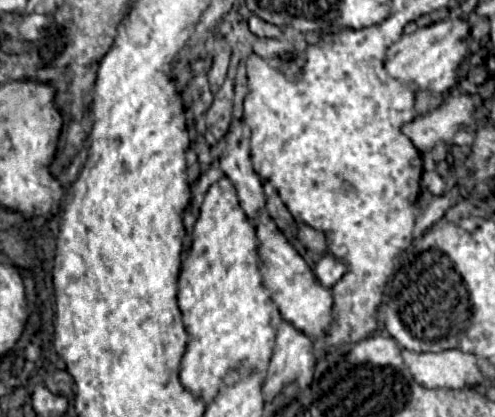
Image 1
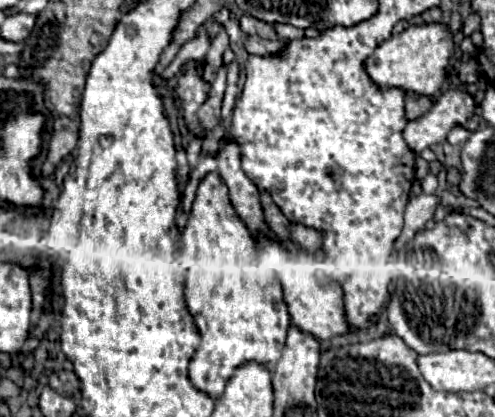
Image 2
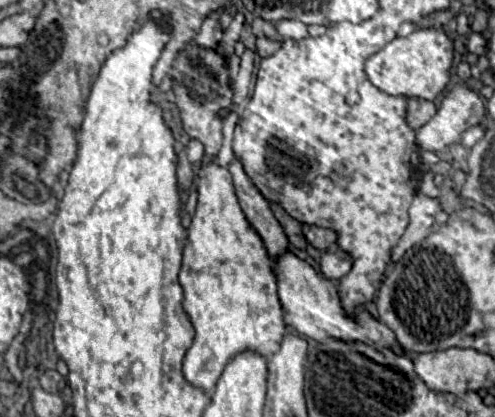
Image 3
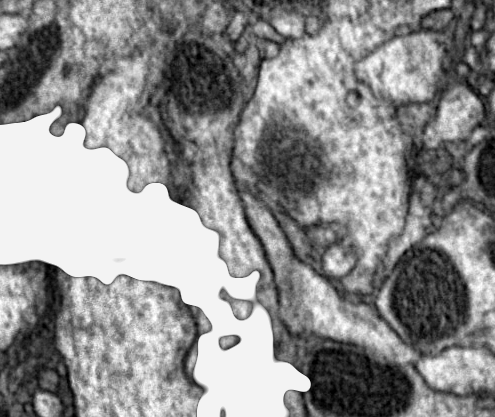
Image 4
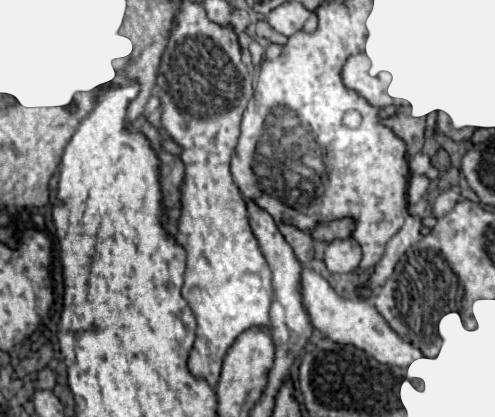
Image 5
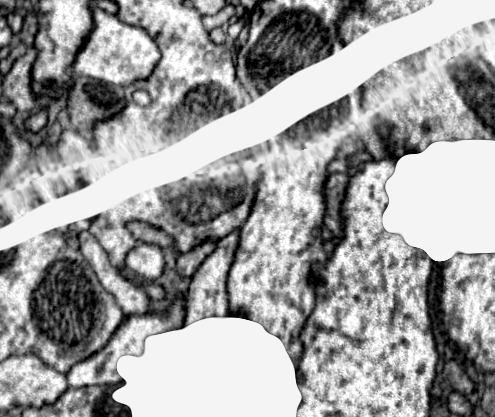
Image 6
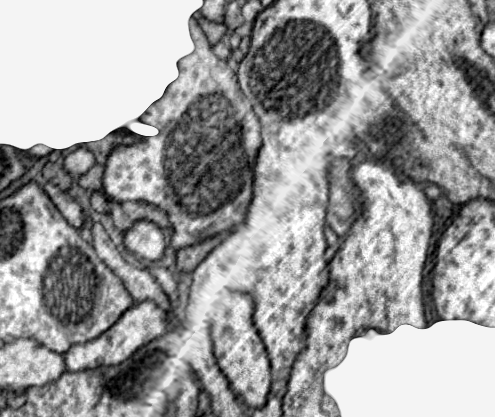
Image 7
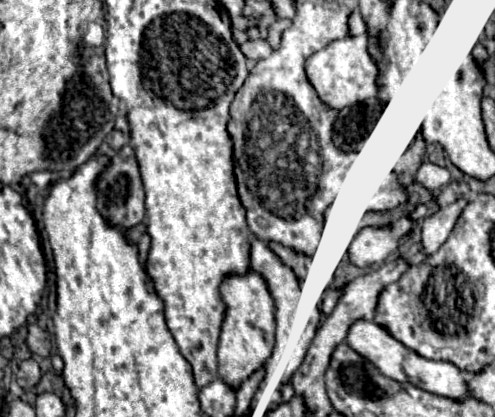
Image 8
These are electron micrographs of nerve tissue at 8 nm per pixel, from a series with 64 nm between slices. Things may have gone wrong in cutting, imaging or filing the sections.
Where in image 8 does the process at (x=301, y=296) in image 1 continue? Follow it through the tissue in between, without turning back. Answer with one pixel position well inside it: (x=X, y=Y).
(x=441, y=378)

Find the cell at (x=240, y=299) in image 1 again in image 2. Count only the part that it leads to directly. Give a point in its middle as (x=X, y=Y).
(x=232, y=290)

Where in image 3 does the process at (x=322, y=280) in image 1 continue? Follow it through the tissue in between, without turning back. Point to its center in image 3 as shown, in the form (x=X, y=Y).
(x=335, y=265)

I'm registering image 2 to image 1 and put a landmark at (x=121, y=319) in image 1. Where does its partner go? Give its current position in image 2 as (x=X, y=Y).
(x=129, y=320)

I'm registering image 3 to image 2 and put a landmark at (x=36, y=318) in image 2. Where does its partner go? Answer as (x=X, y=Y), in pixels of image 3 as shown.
(x=28, y=317)

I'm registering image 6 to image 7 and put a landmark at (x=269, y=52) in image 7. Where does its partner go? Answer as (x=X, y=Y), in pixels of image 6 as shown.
(x=264, y=38)

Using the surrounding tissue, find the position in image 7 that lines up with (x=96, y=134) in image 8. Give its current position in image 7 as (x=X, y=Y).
(x=376, y=149)

